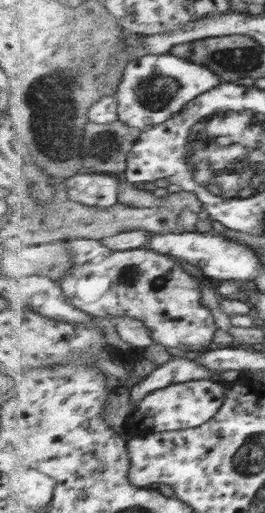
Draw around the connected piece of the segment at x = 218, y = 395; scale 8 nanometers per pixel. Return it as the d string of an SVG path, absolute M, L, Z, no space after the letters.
M212 380L181 383L158 390L151 397L146 397L142 404L134 404L130 398L131 408L127 417L127 430L132 438L136 439L168 430L196 428L214 418L224 406L226 399L226 385Z

